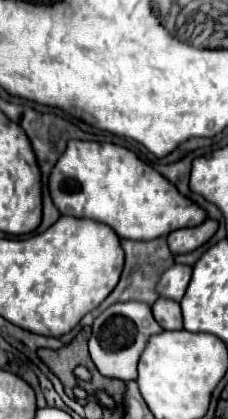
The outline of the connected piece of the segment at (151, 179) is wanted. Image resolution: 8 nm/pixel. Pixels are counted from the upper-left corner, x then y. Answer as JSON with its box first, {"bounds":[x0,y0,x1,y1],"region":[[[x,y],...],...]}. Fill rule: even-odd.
{"bounds":[49,140,205,240],"region":[[[69,140],[63,156],[59,156],[55,170],[49,176],[49,194],[53,204],[63,216],[73,218],[91,218],[111,226],[119,238],[127,240],[153,240],[159,236],[167,236],[173,230],[197,226],[205,220],[205,210],[193,204],[189,198],[179,194],[175,186],[169,184],[157,170],[141,162],[131,150],[107,142],[93,142],[93,140]]]}

